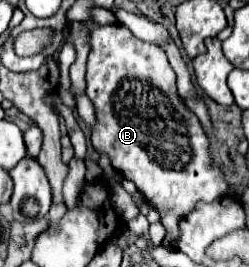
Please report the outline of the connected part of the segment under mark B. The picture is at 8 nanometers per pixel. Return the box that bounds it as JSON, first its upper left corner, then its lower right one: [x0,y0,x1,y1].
[84,20,230,248]

